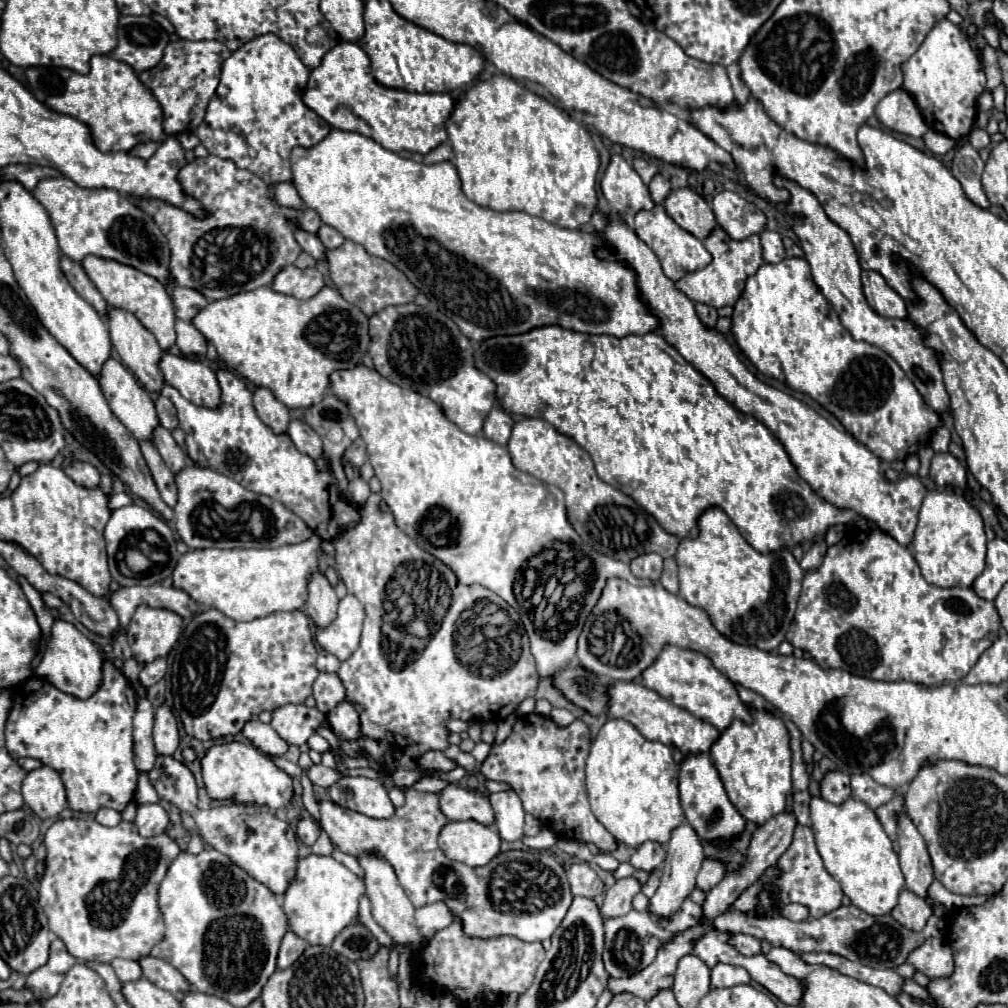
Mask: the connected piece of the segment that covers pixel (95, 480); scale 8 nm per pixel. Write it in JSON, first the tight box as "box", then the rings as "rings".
{"box":[65,460,99,488],"rings":[[[75,460],[71,466],[65,468],[65,474],[77,482],[79,486],[85,486],[85,488],[95,488],[99,486],[99,470],[87,462],[79,462]]]}

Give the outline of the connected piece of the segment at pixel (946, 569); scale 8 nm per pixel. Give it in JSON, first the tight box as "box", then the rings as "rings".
{"box":[913,490,987,588],"rings":[[[929,490],[919,510],[919,524],[913,538],[913,554],[923,578],[941,588],[971,586],[985,568],[985,552],[987,538],[981,514],[963,496]]]}

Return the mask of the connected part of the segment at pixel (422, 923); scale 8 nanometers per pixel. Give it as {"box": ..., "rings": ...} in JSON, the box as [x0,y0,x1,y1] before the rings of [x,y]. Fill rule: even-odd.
{"box":[415,902,455,940],"rings":[[[445,902],[427,904],[423,908],[417,908],[417,912],[415,912],[415,922],[417,922],[419,934],[425,940],[431,940],[433,934],[447,928],[453,920],[455,918],[453,918],[453,914],[449,914],[449,908],[445,906]]]}

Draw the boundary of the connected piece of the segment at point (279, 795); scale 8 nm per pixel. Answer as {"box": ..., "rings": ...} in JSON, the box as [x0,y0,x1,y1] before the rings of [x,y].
{"box":[201,742,293,810],"rings":[[[243,742],[213,746],[201,760],[201,770],[207,794],[215,800],[233,800],[277,810],[285,808],[293,798],[293,778],[277,768],[269,756],[259,752],[255,746],[247,746]]]}

